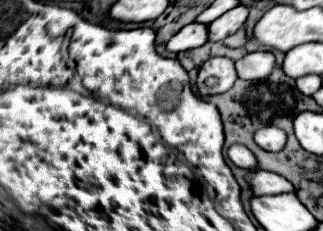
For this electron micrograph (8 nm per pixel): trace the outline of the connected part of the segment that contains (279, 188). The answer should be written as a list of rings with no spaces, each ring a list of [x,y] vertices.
[[[255,170],[253,176],[249,178],[249,188],[257,196],[261,194],[283,194],[283,192],[293,192],[291,182],[287,182],[283,176],[277,176],[275,172],[265,172],[265,170]]]

